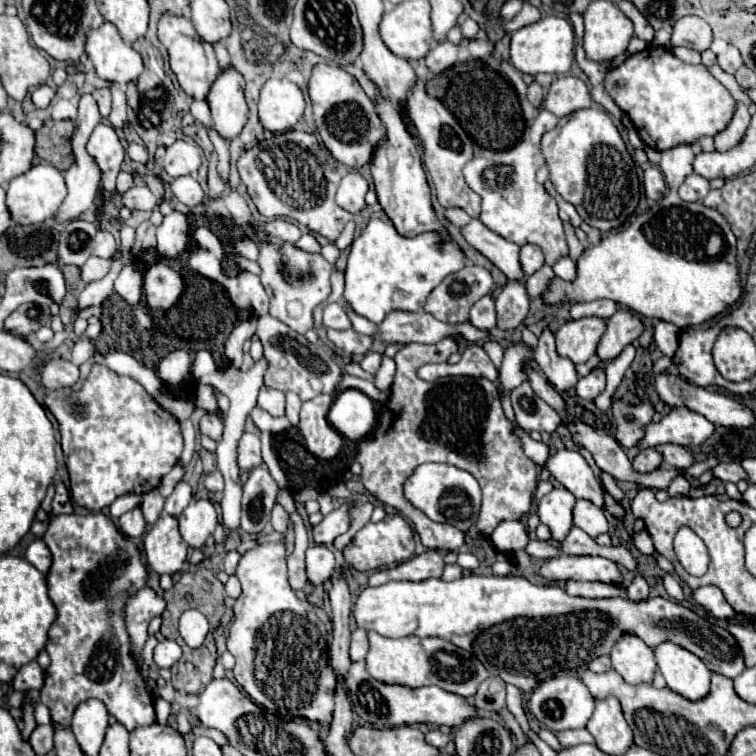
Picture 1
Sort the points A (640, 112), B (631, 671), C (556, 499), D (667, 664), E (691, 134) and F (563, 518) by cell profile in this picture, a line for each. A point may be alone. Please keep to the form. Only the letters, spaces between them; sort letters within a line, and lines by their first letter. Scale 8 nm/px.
A E
B
C F
D

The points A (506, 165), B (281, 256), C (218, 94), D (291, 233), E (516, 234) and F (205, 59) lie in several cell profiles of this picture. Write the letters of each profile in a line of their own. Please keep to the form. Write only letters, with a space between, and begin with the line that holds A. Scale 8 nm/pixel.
A E
B
C
D
F

